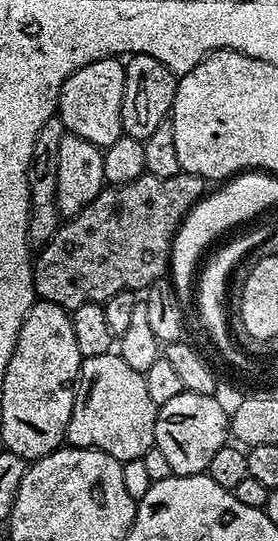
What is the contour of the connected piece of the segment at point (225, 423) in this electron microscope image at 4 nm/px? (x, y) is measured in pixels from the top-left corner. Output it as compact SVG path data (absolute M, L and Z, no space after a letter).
M183 392L159 406L155 424L155 448L165 455L172 474L188 477L194 473L206 473L209 459L229 441L229 413L223 410L218 396Z

